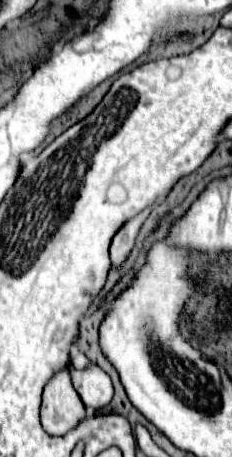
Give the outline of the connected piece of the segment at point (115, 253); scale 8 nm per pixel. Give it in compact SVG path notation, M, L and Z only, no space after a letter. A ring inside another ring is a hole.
M153 206L145 208L145 210L143 210L141 214L137 214L137 216L133 216L133 218L131 218L129 222L125 222L123 228L117 230L117 234L113 236L113 240L111 240L111 262L113 262L115 266L119 266L119 264L127 258L129 250L133 248L135 236L137 236L137 232L139 232L141 224L145 222L145 218L149 216L151 208L153 208Z

